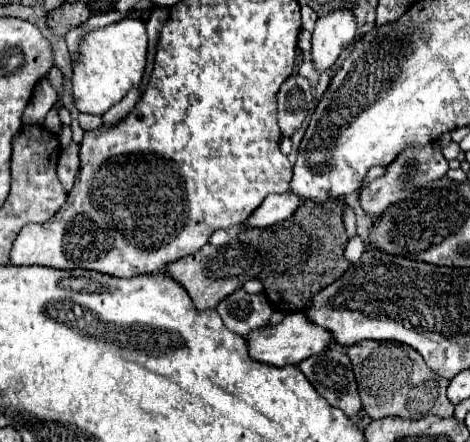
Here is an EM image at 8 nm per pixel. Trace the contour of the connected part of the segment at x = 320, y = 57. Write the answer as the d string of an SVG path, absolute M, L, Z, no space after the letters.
M336 10L316 22L312 32L312 64L314 70L326 72L338 56L354 42L356 20L348 10Z

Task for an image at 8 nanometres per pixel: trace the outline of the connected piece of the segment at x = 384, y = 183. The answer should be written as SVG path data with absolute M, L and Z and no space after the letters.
M428 144L424 148L406 148L388 168L386 168L386 176L382 178L376 178L372 180L368 186L364 186L360 190L360 206L364 208L364 212L370 216L370 218L380 218L384 214L384 210L390 206L390 204L396 204L400 200L404 200L412 188L416 186L422 186L430 180L436 180L436 178L442 178L444 174L448 172L448 162L446 158L442 156L440 152L440 146L438 144Z

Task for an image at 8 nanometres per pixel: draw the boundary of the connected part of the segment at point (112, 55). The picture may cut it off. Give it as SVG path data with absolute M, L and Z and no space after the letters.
M120 20L116 24L90 30L78 44L78 58L72 64L72 100L78 112L98 114L108 112L124 94L140 84L146 68L146 28L140 20Z

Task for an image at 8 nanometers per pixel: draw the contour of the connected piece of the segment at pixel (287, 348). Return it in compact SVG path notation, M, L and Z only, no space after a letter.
M290 312L276 326L268 324L266 328L260 328L258 332L250 332L250 336L246 336L246 342L248 342L248 354L252 360L272 364L272 366L286 366L286 364L298 364L314 354L324 352L324 348L332 344L332 338L328 330L308 322L302 312Z

